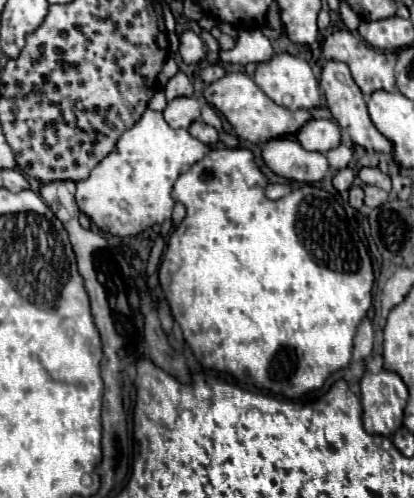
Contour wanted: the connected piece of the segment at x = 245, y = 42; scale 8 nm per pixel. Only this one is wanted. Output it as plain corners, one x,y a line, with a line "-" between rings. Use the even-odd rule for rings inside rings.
240,31
236,39
236,47
230,51
219,52
220,60
226,63
238,63
238,65
248,65
248,63
268,63
274,57
272,43
258,31

